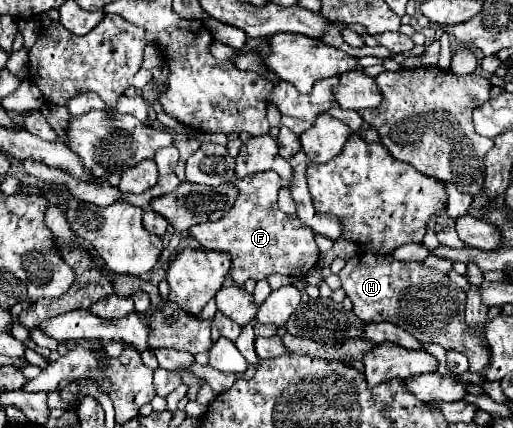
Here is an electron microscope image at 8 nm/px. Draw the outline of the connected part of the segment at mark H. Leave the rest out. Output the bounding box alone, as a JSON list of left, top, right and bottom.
[339,252,489,374]

